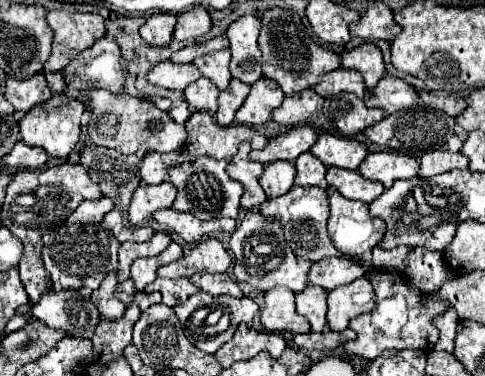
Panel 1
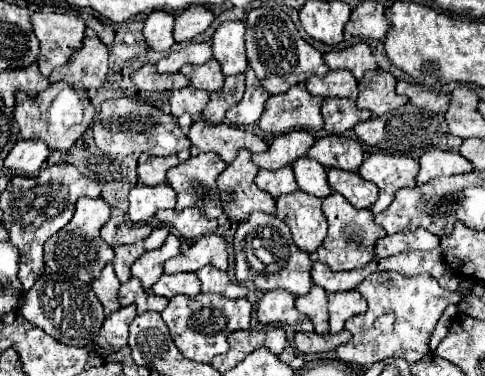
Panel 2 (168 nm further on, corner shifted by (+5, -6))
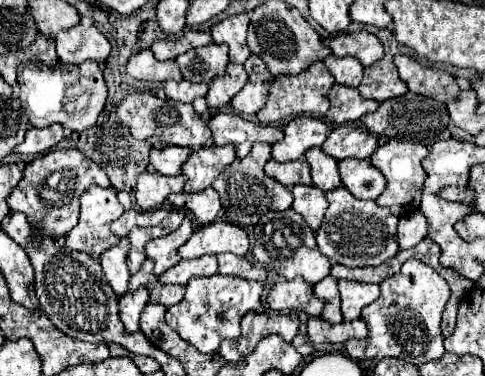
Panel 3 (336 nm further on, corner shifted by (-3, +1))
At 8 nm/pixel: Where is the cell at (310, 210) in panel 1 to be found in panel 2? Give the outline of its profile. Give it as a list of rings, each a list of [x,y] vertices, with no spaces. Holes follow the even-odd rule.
[[[302,190],[276,198],[276,216],[280,216],[280,220],[288,224],[294,244],[308,254],[314,254],[318,250],[328,228],[320,204],[320,198]]]

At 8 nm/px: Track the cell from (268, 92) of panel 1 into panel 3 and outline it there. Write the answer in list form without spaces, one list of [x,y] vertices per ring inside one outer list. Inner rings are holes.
[[[250,55],[244,67],[248,71],[248,83],[242,87],[238,95],[232,97],[230,105],[238,115],[256,115],[266,101],[274,77],[270,75],[266,63],[258,55]]]

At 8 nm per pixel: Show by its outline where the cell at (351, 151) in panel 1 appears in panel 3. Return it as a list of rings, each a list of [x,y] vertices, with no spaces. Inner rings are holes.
[[[346,123],[332,129],[326,143],[322,145],[322,151],[338,161],[348,159],[348,157],[370,159],[376,147],[378,147],[376,135],[372,135],[370,131],[366,131],[364,127],[356,123]]]

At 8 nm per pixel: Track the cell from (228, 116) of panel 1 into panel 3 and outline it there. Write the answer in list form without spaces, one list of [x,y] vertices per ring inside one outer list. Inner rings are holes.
[[[230,63],[222,77],[214,77],[210,81],[210,89],[206,93],[208,107],[222,107],[230,103],[230,99],[242,89],[242,85],[246,85],[246,81],[248,81],[248,73],[244,65]]]

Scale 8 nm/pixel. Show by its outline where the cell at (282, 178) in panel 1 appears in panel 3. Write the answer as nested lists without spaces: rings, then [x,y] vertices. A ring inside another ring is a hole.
[[[270,159],[266,163],[266,173],[268,177],[280,181],[284,187],[292,189],[294,185],[302,183],[302,185],[312,185],[310,179],[310,165],[306,159],[300,161],[288,161],[288,163],[280,163],[276,159]]]

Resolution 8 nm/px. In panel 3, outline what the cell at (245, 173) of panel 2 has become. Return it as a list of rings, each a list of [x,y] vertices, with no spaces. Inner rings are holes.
[[[258,143],[256,147],[252,147],[252,153],[246,159],[236,159],[212,183],[212,187],[222,197],[222,209],[230,223],[240,225],[240,227],[256,225],[264,213],[286,211],[292,207],[292,201],[294,201],[292,193],[282,183],[278,183],[276,179],[272,179],[264,173],[264,165],[270,157],[272,157],[272,145]]]

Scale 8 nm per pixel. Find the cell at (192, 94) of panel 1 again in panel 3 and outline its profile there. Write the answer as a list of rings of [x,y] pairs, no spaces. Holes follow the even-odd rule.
[[[166,81],[164,93],[168,99],[192,103],[196,97],[204,97],[208,91],[208,83],[188,83],[188,81]]]

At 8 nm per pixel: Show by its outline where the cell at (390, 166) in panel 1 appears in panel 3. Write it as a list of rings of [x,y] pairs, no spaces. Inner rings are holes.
[[[388,141],[382,147],[378,147],[372,155],[372,165],[376,169],[382,171],[382,175],[386,177],[388,185],[386,191],[378,197],[378,205],[384,205],[388,209],[392,209],[392,213],[396,217],[406,217],[412,215],[418,205],[420,205],[420,193],[422,193],[422,185],[426,181],[426,173],[422,169],[422,159],[428,155],[428,147],[422,143],[412,143],[412,141]]]

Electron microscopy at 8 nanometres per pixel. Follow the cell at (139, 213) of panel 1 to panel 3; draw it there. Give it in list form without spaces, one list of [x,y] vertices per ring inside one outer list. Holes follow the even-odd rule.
[[[156,171],[142,173],[138,177],[138,185],[136,185],[138,207],[144,211],[158,209],[168,199],[170,193],[180,193],[184,183],[186,183],[184,175],[166,177],[166,175],[160,175]]]

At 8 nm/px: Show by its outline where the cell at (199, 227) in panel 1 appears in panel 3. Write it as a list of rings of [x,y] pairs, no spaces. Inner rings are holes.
[[[208,187],[200,193],[178,193],[178,195],[170,195],[170,203],[176,209],[186,209],[192,211],[194,219],[198,225],[208,225],[216,219],[220,207],[220,195]]]

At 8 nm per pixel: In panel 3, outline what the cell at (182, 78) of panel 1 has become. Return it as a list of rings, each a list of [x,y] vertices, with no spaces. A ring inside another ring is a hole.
[[[142,49],[130,57],[126,71],[140,81],[182,81],[182,73],[174,61],[158,61],[150,49]]]

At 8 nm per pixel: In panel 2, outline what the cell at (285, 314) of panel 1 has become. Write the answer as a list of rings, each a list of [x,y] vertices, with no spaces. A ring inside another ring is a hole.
[[[274,290],[264,294],[264,298],[258,304],[258,320],[264,326],[294,326],[300,332],[314,332],[312,322],[300,314],[294,308],[294,298],[290,292],[284,290]]]

